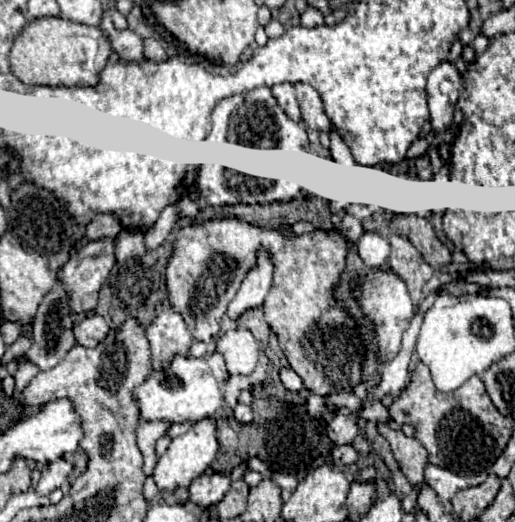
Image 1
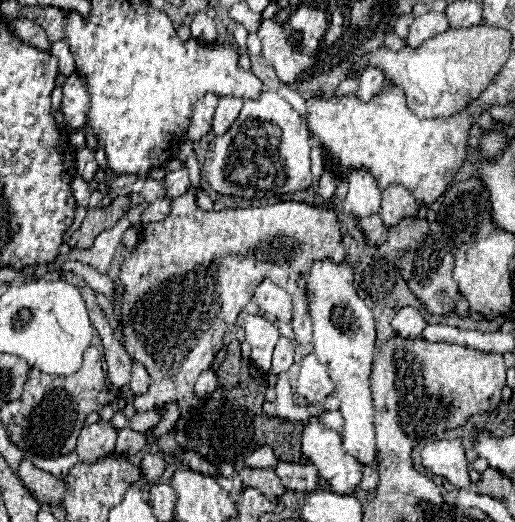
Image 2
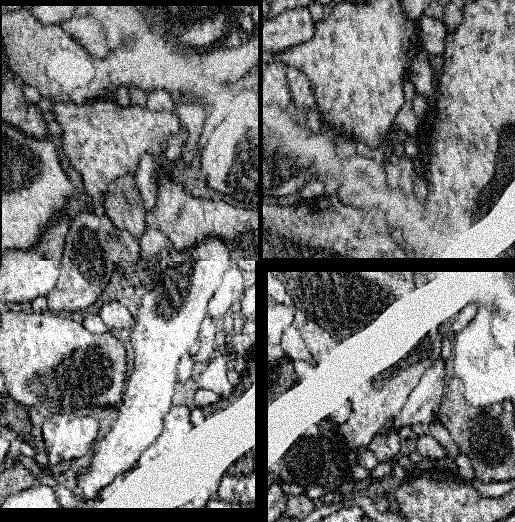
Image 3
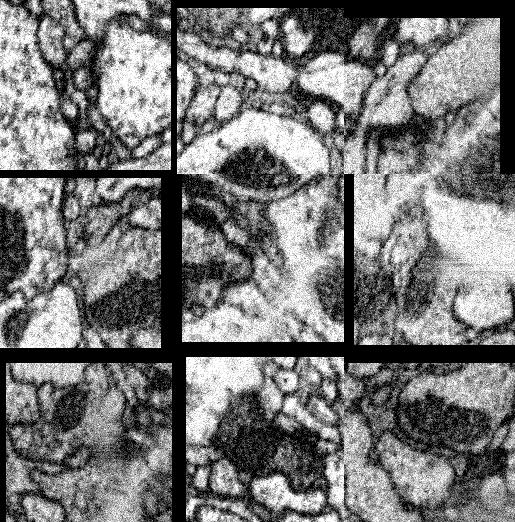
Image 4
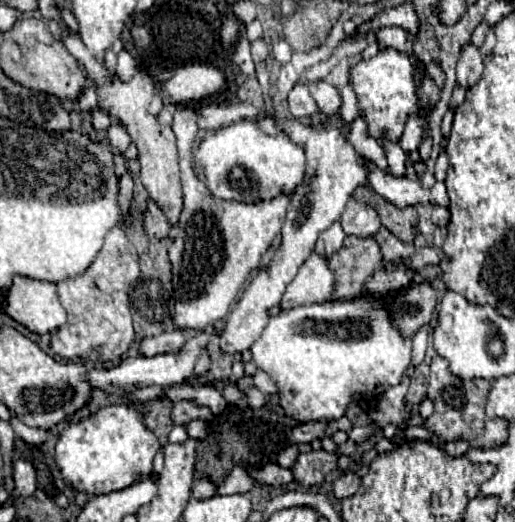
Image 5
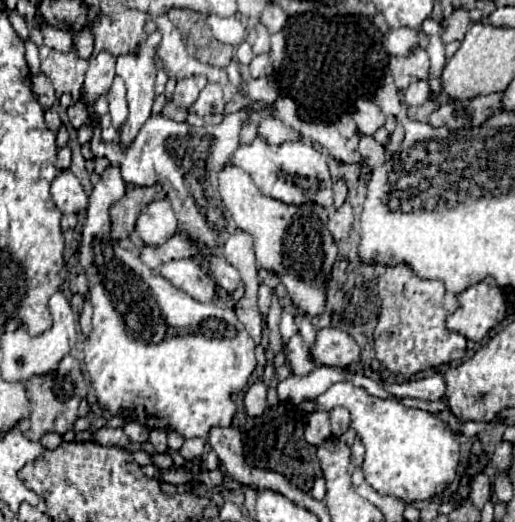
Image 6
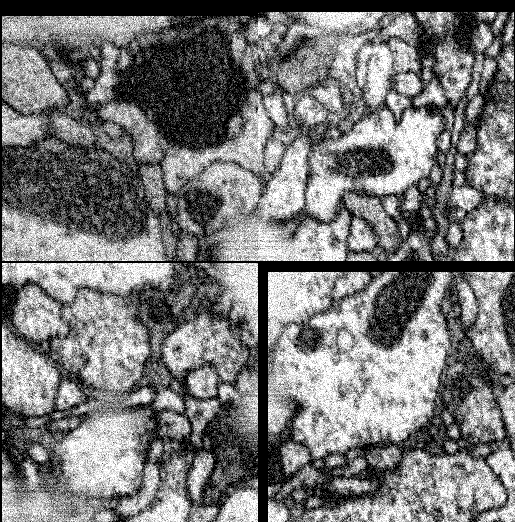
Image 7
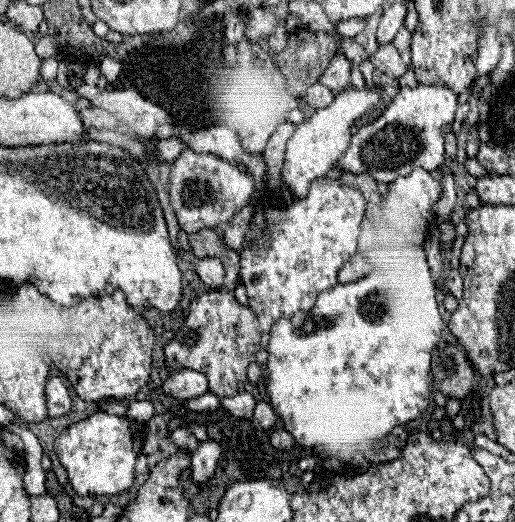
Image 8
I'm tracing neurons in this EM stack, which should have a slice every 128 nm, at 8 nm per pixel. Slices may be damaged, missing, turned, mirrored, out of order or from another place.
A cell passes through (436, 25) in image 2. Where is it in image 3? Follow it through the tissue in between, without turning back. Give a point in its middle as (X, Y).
(82, 28)

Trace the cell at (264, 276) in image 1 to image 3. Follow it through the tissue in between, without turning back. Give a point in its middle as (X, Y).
(233, 287)

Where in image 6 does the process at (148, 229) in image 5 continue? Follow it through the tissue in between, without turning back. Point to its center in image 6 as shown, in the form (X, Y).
(339, 225)

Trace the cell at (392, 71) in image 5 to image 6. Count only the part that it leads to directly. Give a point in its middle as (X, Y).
(116, 95)

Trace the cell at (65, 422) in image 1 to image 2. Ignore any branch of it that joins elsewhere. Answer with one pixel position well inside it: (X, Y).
(507, 455)

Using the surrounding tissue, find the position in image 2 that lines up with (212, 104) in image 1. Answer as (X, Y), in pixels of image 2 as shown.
(304, 119)

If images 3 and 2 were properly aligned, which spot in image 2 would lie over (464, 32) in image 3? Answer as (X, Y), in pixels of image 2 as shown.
(31, 56)

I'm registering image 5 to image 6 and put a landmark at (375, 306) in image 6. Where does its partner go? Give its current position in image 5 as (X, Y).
(139, 306)

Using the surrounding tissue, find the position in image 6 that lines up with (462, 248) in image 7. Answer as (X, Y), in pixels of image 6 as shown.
(51, 237)

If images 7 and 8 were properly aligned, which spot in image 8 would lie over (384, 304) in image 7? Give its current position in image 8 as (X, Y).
(374, 293)

